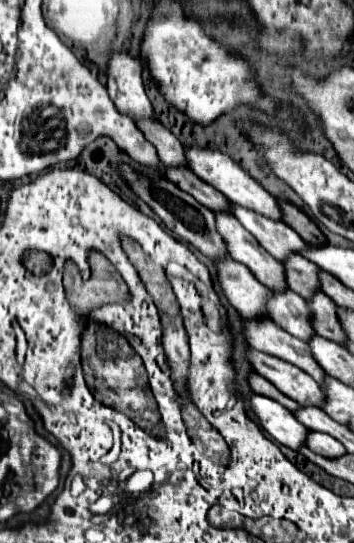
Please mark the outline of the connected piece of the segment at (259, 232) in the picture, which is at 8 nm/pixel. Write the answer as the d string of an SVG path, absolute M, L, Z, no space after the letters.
M229 202L229 210L241 222L241 226L249 230L257 238L257 242L277 260L285 260L287 254L307 248L307 244L299 238L299 234L281 220L265 218L263 214L233 202Z

